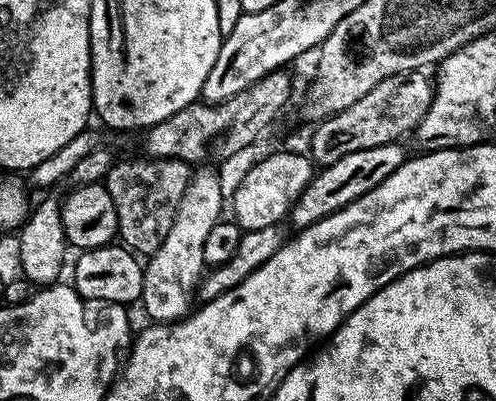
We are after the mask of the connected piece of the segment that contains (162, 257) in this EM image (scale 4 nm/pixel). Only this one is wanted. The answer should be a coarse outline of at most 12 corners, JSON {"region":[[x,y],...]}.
{"region":[[215,169],[193,173],[168,238],[148,257],[140,307],[183,320],[223,219]]}

